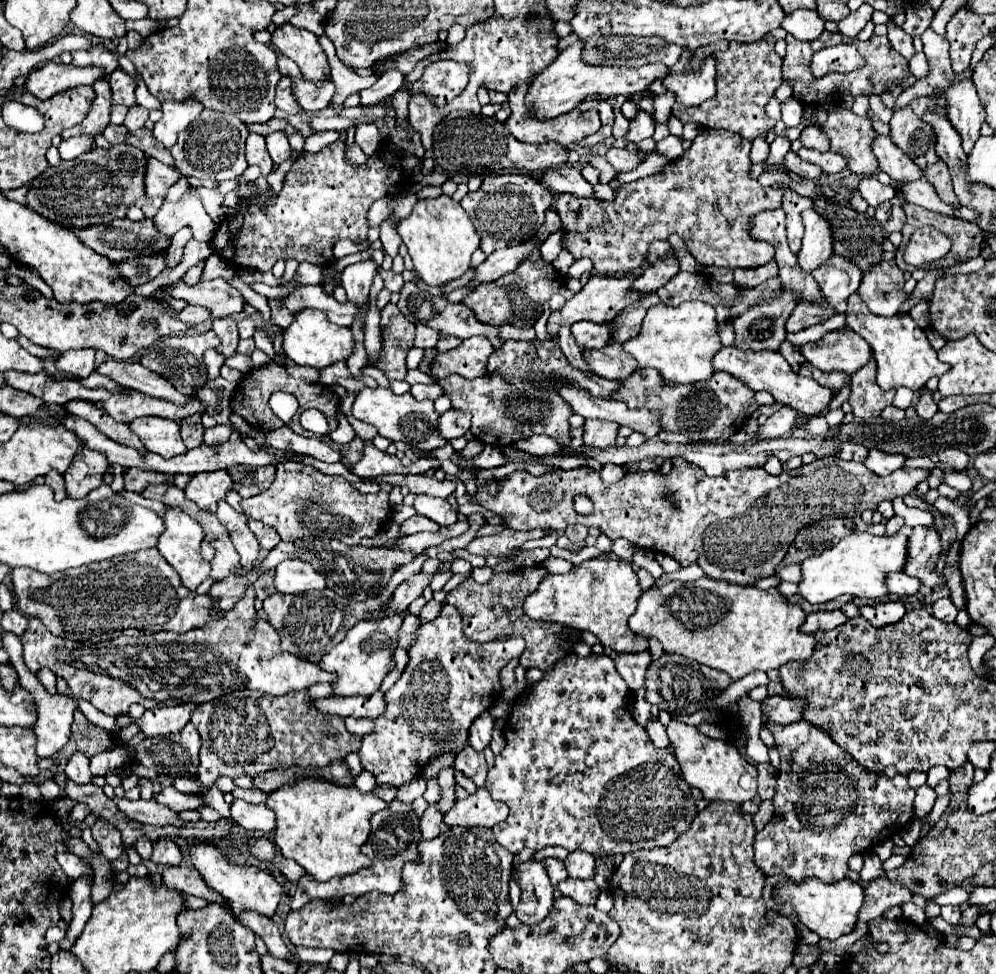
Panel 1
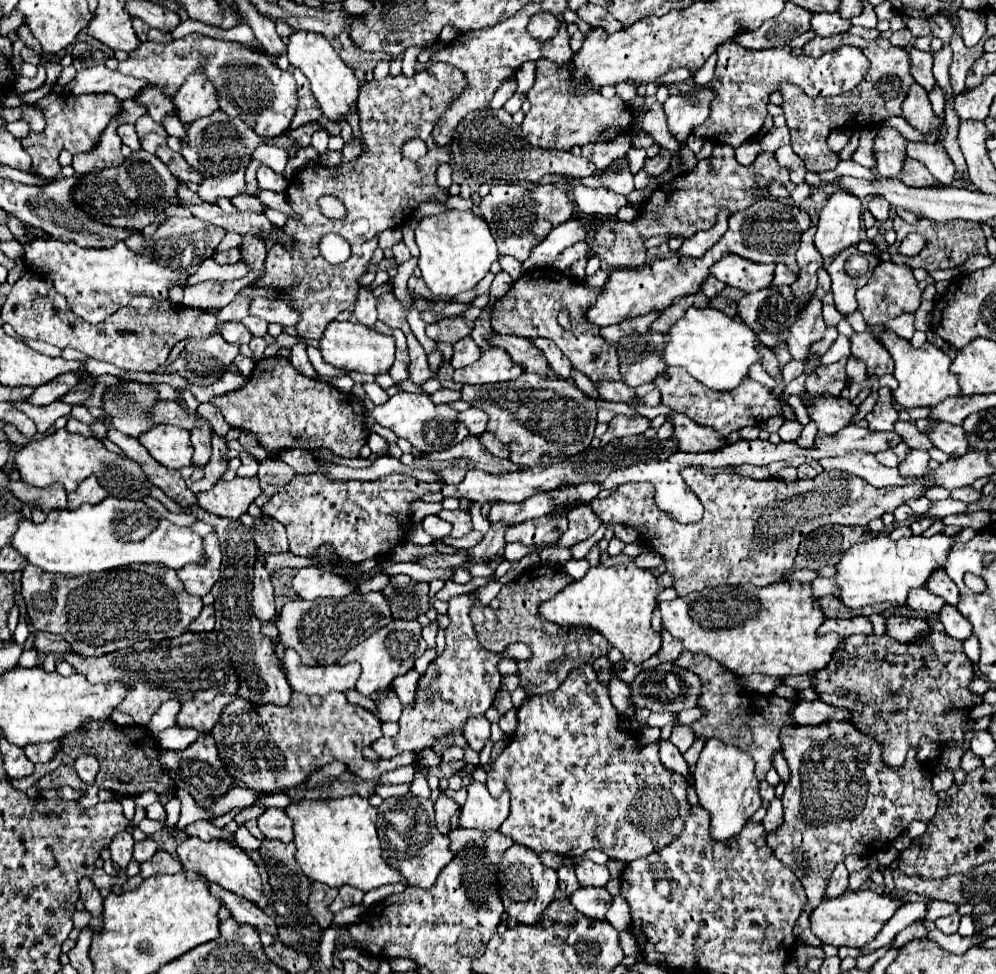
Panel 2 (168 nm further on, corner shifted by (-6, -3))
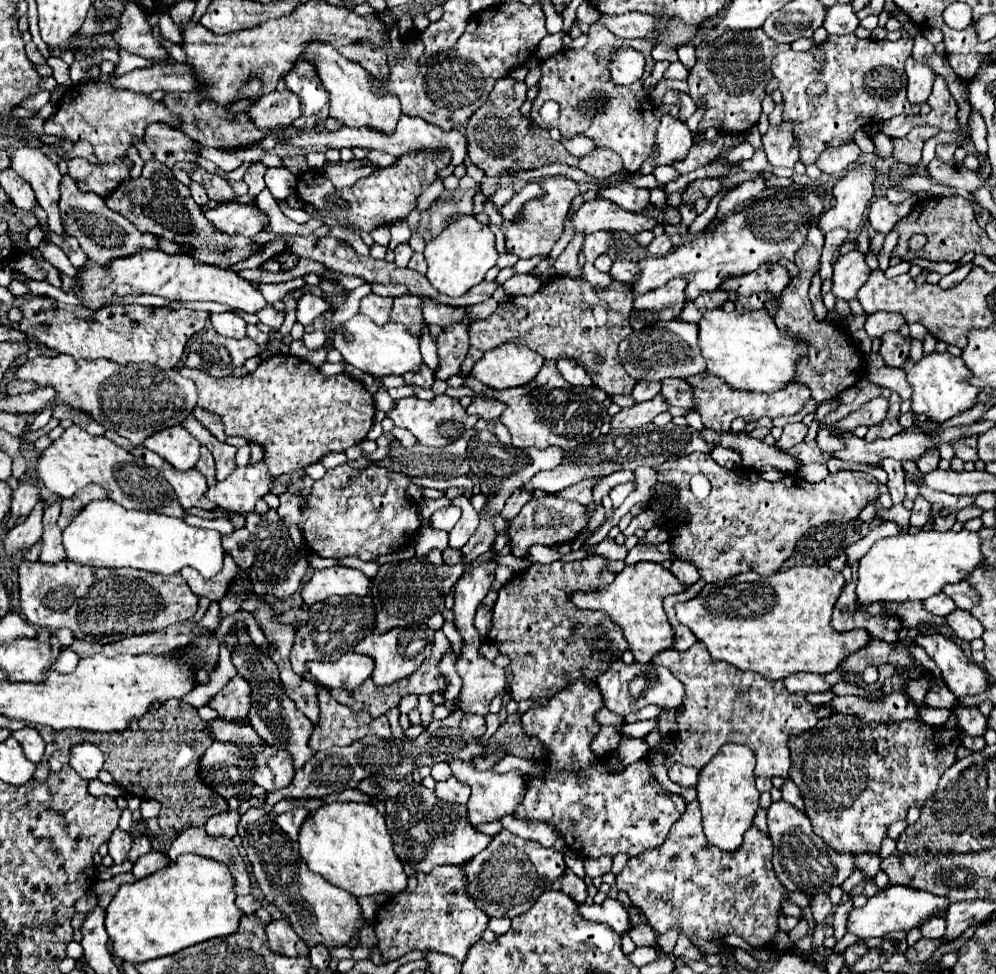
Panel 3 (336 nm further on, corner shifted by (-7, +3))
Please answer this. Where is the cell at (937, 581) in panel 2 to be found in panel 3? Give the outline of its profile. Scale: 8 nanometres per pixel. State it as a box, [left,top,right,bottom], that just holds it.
[943,582,979,610]

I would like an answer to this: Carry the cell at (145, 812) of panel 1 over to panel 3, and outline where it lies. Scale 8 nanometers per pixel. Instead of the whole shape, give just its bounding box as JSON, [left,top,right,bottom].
[207,810,239,838]

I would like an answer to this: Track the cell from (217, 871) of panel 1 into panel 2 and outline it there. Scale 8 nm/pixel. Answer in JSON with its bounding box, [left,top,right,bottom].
[178,838,268,910]

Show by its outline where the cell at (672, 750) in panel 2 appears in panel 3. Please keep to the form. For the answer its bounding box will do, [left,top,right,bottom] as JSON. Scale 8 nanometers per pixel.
[669,764,699,788]

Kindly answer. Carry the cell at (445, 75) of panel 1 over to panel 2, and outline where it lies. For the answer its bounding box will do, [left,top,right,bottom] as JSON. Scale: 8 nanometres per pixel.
[256,62,468,340]

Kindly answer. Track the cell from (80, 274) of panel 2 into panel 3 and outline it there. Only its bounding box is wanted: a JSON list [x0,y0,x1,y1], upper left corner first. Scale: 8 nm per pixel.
[63,250,267,314]

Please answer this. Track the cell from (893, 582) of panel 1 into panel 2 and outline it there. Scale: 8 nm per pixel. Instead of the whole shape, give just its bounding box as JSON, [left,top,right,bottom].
[906,588,944,612]

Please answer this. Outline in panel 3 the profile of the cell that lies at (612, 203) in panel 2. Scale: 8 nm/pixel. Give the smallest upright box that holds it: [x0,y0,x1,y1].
[599,184,651,212]

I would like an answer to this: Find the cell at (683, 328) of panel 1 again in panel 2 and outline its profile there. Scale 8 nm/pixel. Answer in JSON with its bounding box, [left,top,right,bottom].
[660,306,760,390]

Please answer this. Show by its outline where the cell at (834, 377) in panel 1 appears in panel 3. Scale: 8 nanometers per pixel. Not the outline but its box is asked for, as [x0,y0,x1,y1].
[775,226,865,402]

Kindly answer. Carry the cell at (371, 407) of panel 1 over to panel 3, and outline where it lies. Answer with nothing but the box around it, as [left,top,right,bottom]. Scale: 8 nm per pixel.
[387,396,479,446]

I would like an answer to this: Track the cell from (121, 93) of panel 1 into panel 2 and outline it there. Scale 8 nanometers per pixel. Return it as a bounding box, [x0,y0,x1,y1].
[134,86,174,122]

